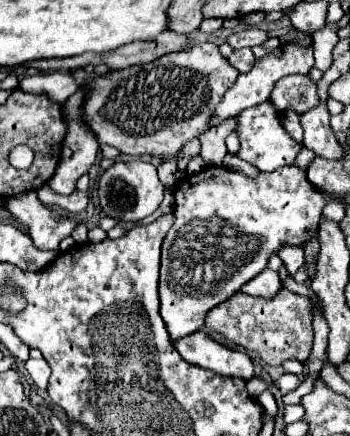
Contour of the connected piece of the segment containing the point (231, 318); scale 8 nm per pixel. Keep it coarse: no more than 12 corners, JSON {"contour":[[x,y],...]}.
{"contour":[[231,295],[205,327],[267,365],[305,361],[311,301]]}

